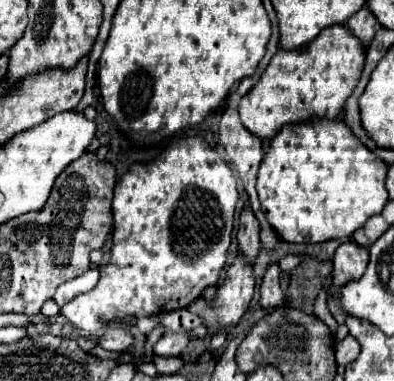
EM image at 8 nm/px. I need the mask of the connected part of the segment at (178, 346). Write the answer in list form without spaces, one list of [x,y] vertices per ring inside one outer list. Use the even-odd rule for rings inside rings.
[[[185,332],[165,334],[153,346],[153,352],[155,352],[155,356],[179,356],[187,348],[187,344],[189,344],[189,338]]]

